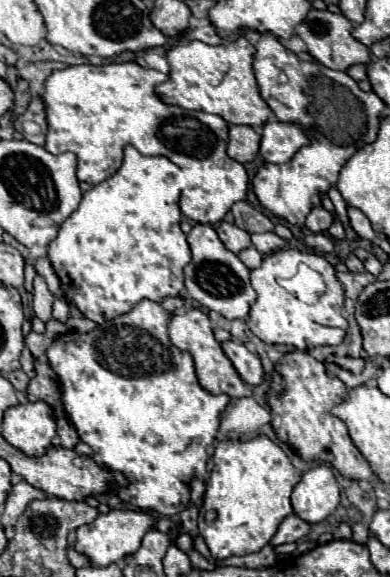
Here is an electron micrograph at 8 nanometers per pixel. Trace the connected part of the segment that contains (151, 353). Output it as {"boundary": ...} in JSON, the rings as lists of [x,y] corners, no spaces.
{"boundary":[[[140,301],[132,311],[98,325],[88,333],[68,331],[46,349],[48,363],[60,379],[64,409],[78,437],[94,449],[94,461],[124,473],[132,483],[118,491],[122,501],[160,515],[176,515],[190,501],[190,479],[204,479],[208,447],[218,433],[220,413],[230,397],[204,391],[194,373],[188,351],[180,351],[168,337],[172,315],[154,301]]]}

